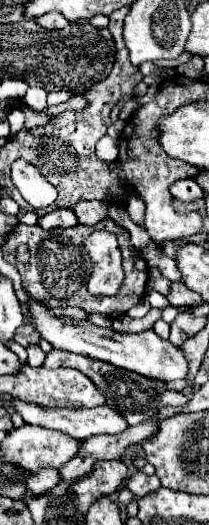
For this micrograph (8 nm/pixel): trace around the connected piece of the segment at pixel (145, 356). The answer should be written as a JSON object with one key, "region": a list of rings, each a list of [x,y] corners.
{"region":[[[28,295],[26,307],[30,311],[30,325],[36,327],[42,339],[46,339],[54,349],[64,349],[70,353],[78,353],[90,359],[106,361],[116,367],[142,373],[146,377],[156,377],[160,381],[178,381],[188,375],[188,361],[180,347],[174,347],[170,341],[156,335],[152,329],[142,333],[116,333],[112,329],[102,329],[92,325],[90,321],[76,321],[70,317],[56,317],[50,313],[50,307],[42,301]]]}

